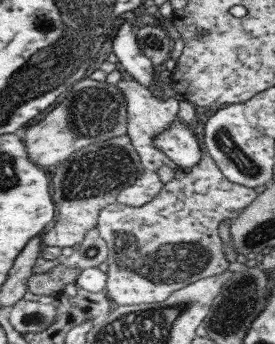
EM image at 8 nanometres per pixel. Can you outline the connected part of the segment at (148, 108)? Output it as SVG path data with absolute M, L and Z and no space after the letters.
M120 80L116 83L117 88L123 93L126 104L126 135L129 137L131 146L139 155L143 172L155 173L159 167L167 166L177 169L174 162L164 155L155 145L154 136L161 134L174 120L177 119L177 103L179 98L170 93L166 99L156 98L145 86L141 86L136 80Z

